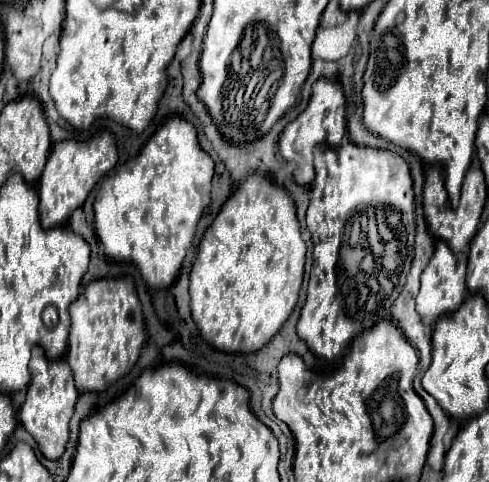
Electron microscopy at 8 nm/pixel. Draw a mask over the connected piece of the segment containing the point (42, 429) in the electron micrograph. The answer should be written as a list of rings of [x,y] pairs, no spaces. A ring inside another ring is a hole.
[[[34,347],[32,351],[32,361],[30,361],[30,371],[32,371],[32,381],[28,387],[28,395],[26,401],[20,409],[20,423],[24,425],[24,429],[36,439],[42,455],[46,459],[60,459],[66,443],[68,443],[68,423],[78,399],[78,389],[74,385],[74,377],[72,371],[68,367],[68,363],[64,359],[58,361],[48,361],[44,351],[40,347]]]

